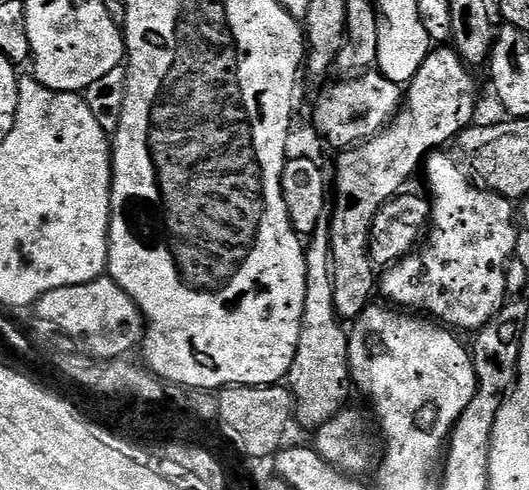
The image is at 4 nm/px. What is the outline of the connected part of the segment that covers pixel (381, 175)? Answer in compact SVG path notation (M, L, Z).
M438 46L426 55L420 70L411 78L404 92L404 103L389 126L370 140L355 144L341 153L338 169L332 174L332 215L328 220L330 230L330 263L334 274L334 301L339 317L353 322L362 311L371 307L370 295L376 292L376 268L370 262L370 227L376 214L386 201L403 191L402 183L423 167L431 152L447 147L446 143L457 138L465 128L475 123L474 111L478 108L478 84L467 64L450 46Z

